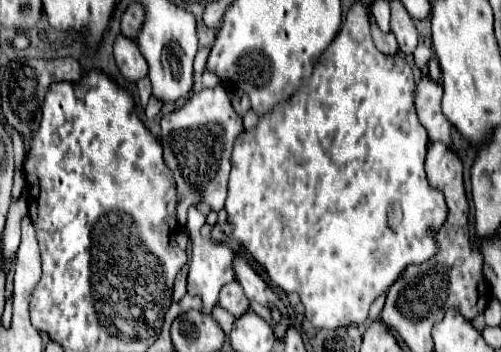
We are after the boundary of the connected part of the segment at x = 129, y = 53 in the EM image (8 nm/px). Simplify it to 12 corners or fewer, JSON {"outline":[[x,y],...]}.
{"outline":[[117,35],[113,45],[127,81],[147,77],[147,61],[133,39]]}

